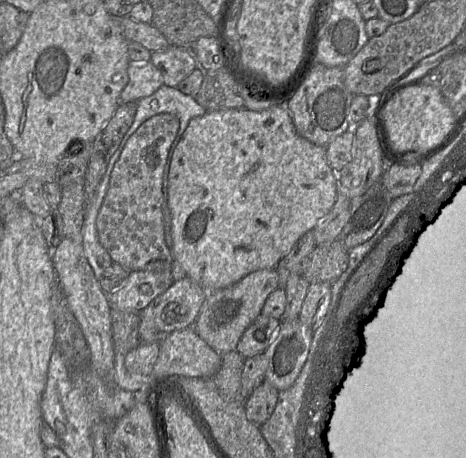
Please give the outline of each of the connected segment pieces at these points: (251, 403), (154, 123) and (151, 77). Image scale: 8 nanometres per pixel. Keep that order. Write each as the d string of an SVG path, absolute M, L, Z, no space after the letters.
M264 380L244 401L247 418L261 426L273 413L278 396L279 391Z
M160 113L143 122L126 142L116 162L96 218L100 244L112 261L129 271L172 271L174 257L166 244L163 217L163 173L179 119Z
M130 62L129 82L120 95L120 103L138 101L152 95L163 84L160 70L151 62Z

